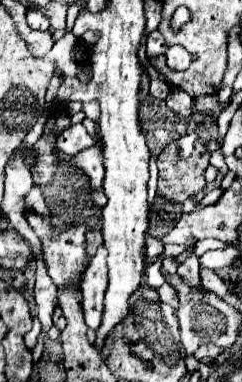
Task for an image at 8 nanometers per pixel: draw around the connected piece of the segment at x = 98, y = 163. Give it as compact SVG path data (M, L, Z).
M96 144L92 148L88 148L86 152L80 152L76 158L74 158L76 166L80 170L84 170L90 178L90 186L92 186L92 200L96 206L104 208L106 206L106 194L102 192L102 146Z

